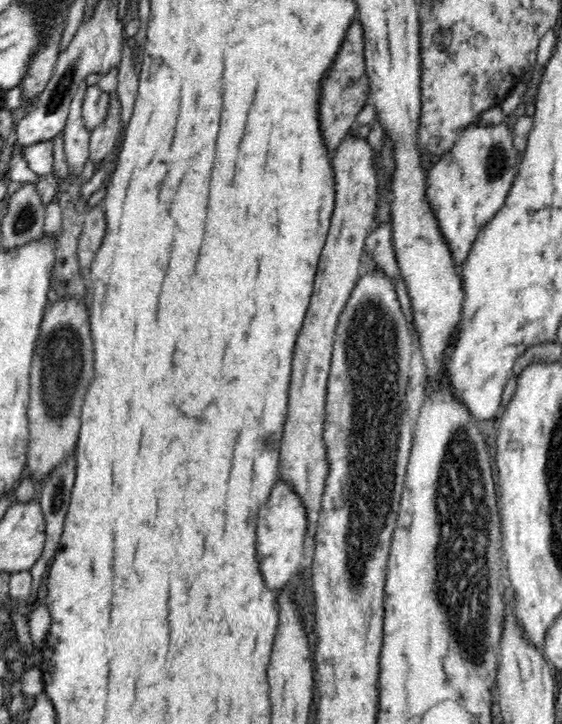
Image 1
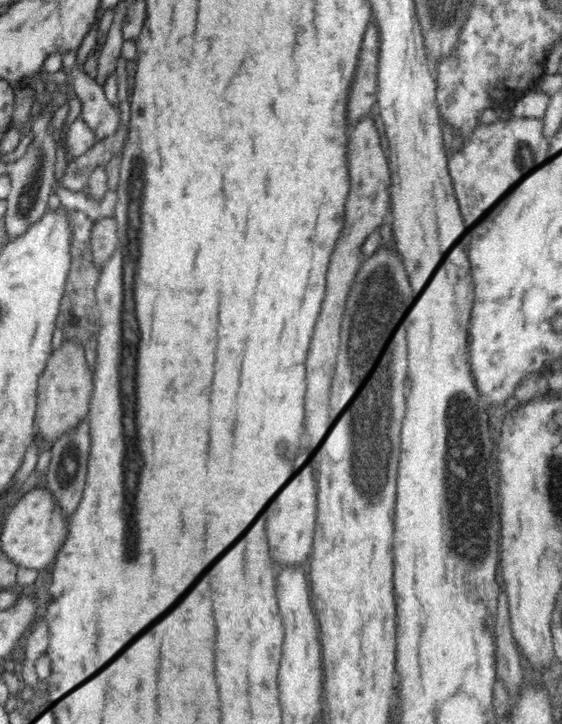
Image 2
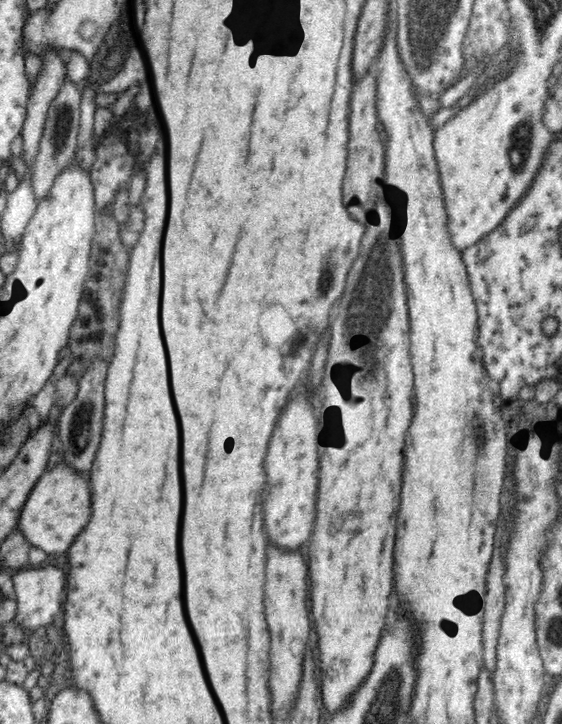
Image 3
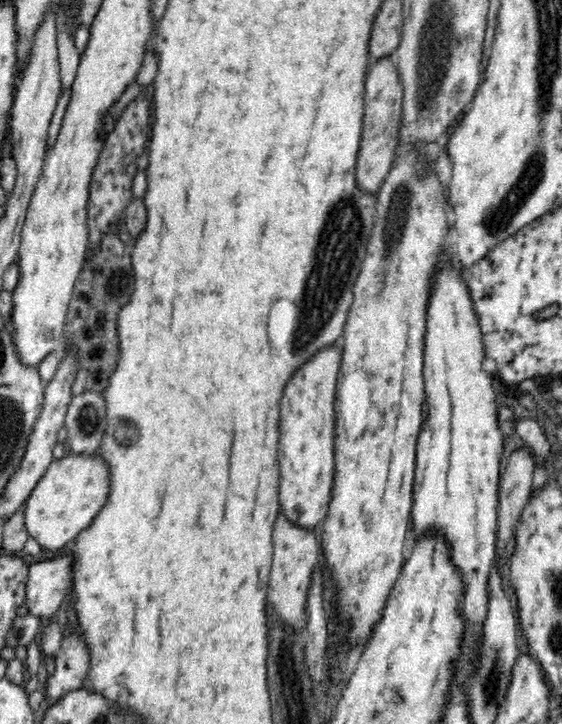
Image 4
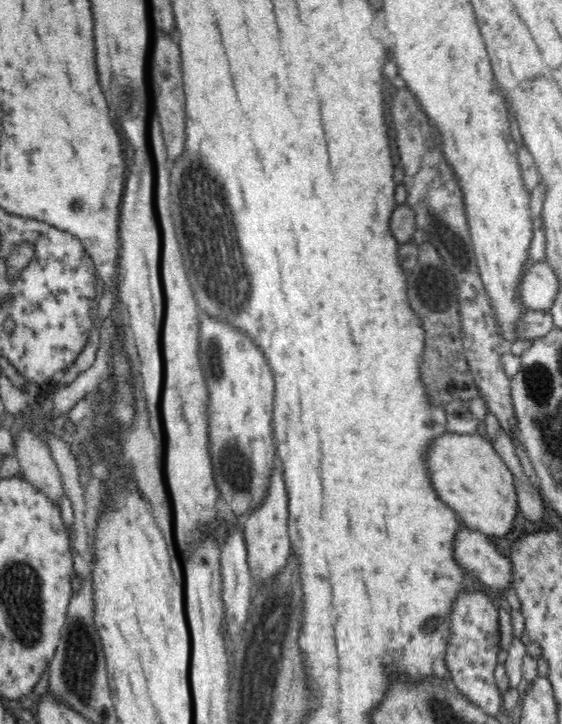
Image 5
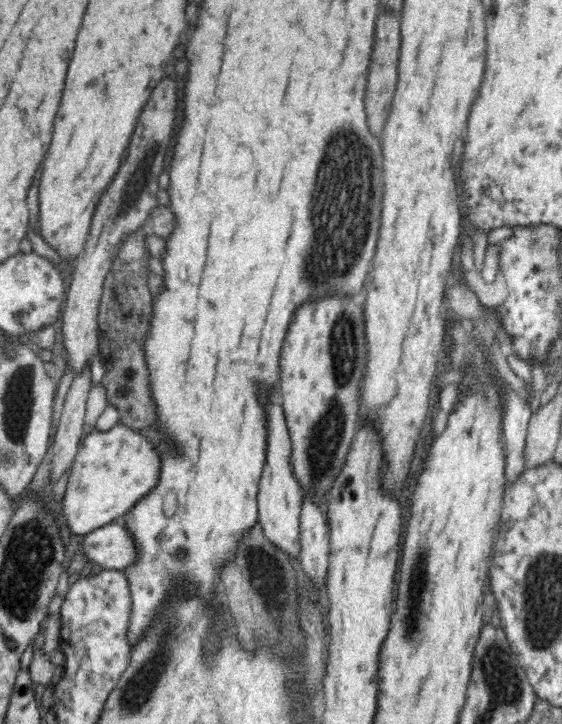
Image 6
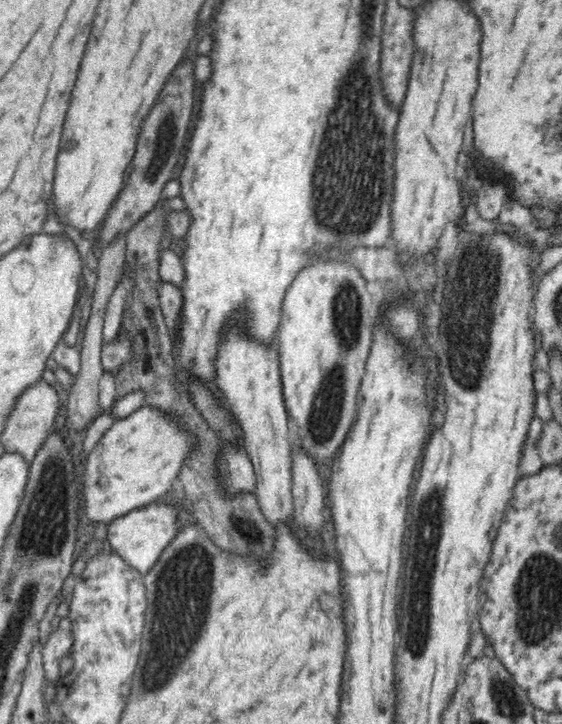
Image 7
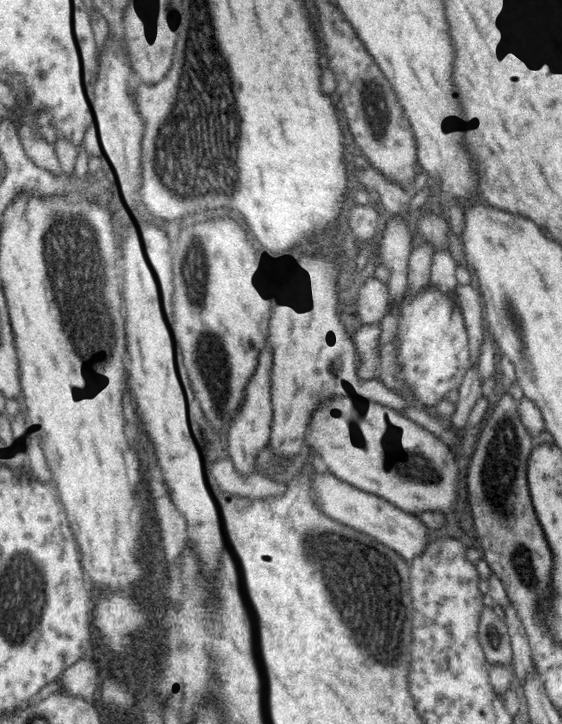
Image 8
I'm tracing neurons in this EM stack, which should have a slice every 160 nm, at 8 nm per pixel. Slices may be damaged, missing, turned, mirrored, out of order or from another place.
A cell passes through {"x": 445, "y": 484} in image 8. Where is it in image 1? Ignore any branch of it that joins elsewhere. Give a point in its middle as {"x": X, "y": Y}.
{"x": 17, "y": 543}

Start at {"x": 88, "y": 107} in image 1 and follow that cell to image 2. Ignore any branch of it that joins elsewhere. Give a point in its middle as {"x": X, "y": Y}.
{"x": 95, "y": 111}

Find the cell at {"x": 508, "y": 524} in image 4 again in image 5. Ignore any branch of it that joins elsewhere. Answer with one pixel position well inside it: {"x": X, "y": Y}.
{"x": 38, "y": 469}

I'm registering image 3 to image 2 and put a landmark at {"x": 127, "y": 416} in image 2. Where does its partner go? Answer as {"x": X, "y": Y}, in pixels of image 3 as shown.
{"x": 131, "y": 409}

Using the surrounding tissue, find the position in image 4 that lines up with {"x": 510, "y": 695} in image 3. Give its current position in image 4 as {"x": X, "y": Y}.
{"x": 521, "y": 702}

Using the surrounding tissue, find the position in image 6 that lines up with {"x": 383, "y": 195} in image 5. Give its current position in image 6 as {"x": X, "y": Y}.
{"x": 167, "y": 192}

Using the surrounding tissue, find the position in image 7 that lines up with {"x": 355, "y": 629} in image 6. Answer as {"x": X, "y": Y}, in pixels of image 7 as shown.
{"x": 359, "y": 633}

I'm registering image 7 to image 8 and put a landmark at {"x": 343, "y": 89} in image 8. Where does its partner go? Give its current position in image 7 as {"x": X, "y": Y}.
{"x": 210, "y": 89}

